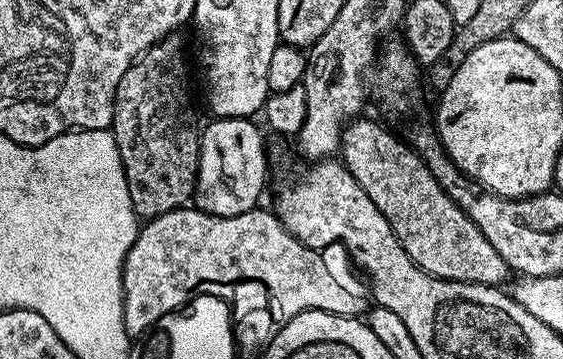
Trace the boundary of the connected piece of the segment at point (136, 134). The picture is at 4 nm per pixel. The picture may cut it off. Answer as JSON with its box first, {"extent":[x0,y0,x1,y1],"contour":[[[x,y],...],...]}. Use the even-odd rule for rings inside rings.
{"extent":[112,33,200,221],"contour":[[[171,33],[161,39],[156,45],[152,45],[144,52],[137,61],[120,77],[118,91],[114,95],[114,121],[112,130],[116,149],[120,149],[120,161],[124,165],[124,177],[128,181],[128,197],[132,197],[134,212],[138,214],[139,220],[149,221],[158,215],[168,213],[177,207],[185,207],[195,198],[198,185],[198,144],[200,142],[199,124],[194,124],[194,111],[190,108],[190,71],[186,68],[186,43],[181,39],[181,34]]]}

